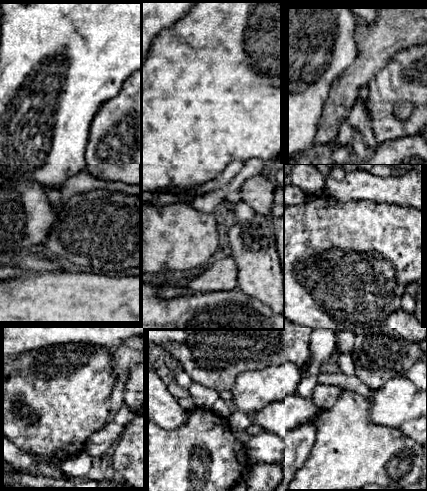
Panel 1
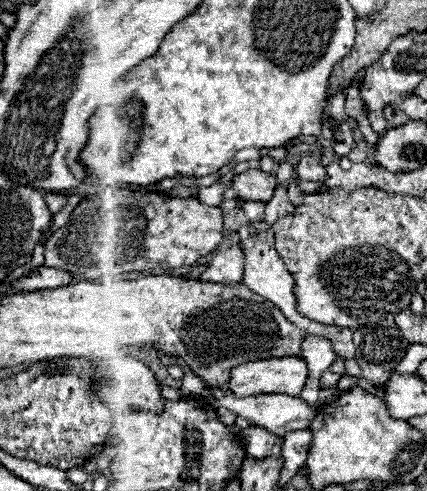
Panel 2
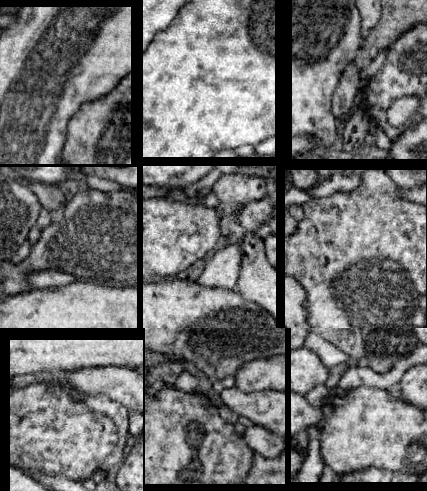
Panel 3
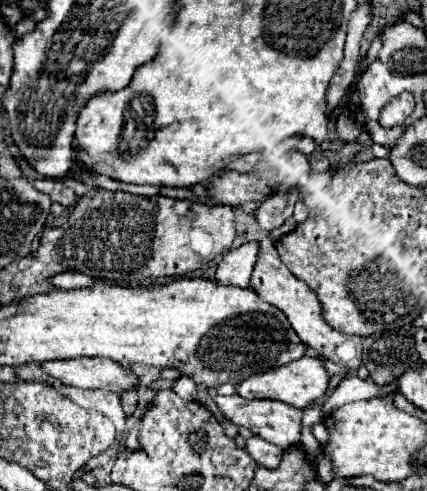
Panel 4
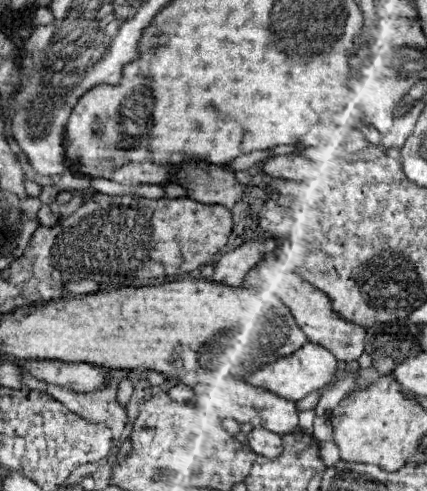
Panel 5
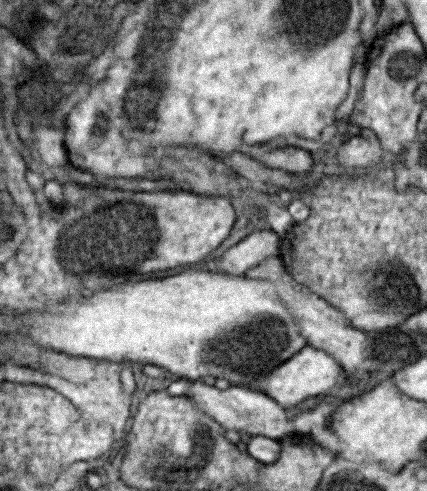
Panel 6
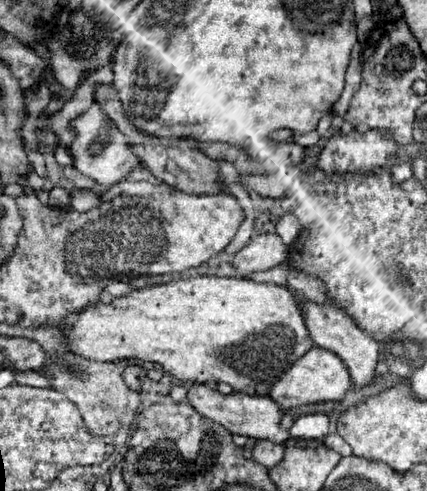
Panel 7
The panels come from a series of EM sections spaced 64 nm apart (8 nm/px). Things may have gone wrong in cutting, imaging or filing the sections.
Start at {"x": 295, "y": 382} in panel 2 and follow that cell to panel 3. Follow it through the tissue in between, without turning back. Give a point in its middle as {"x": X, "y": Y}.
{"x": 301, "y": 370}

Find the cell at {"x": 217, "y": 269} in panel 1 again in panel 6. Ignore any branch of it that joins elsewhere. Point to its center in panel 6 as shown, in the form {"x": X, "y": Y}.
{"x": 258, "y": 246}

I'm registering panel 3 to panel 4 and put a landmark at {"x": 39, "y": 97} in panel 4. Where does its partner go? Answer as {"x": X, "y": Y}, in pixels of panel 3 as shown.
{"x": 24, "y": 100}

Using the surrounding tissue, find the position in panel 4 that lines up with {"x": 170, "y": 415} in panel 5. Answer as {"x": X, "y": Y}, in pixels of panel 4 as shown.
{"x": 175, "y": 412}

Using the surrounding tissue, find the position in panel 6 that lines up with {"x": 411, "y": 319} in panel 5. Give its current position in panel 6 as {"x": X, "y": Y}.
{"x": 409, "y": 325}

